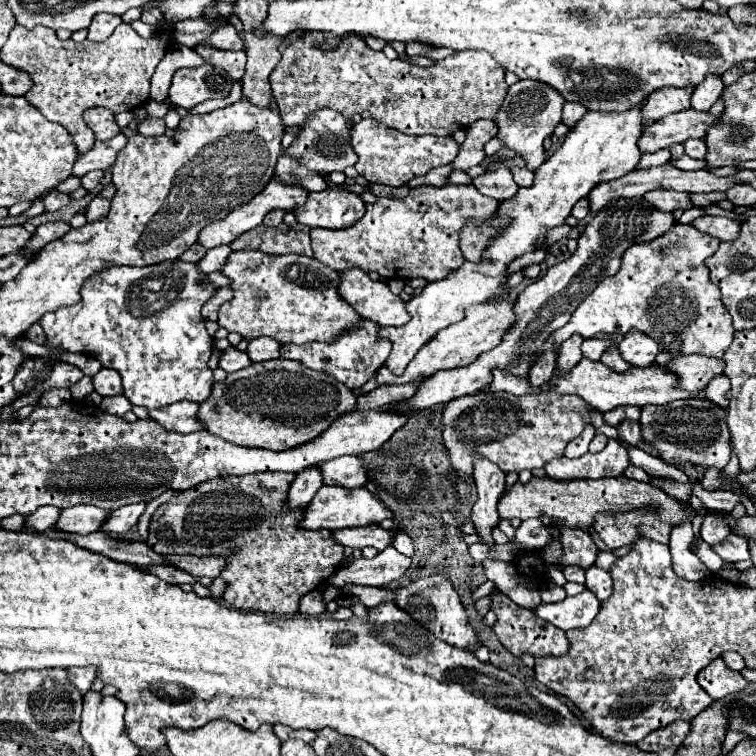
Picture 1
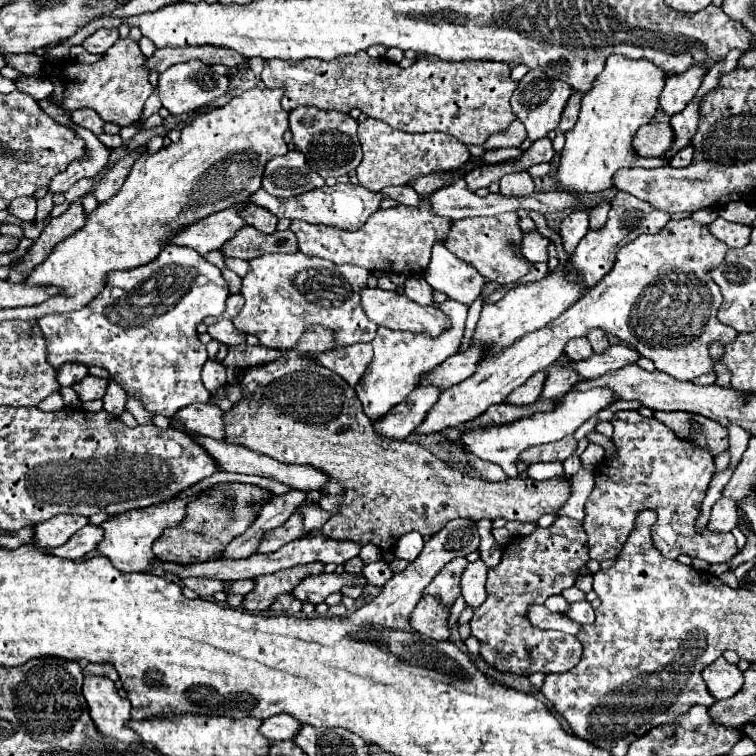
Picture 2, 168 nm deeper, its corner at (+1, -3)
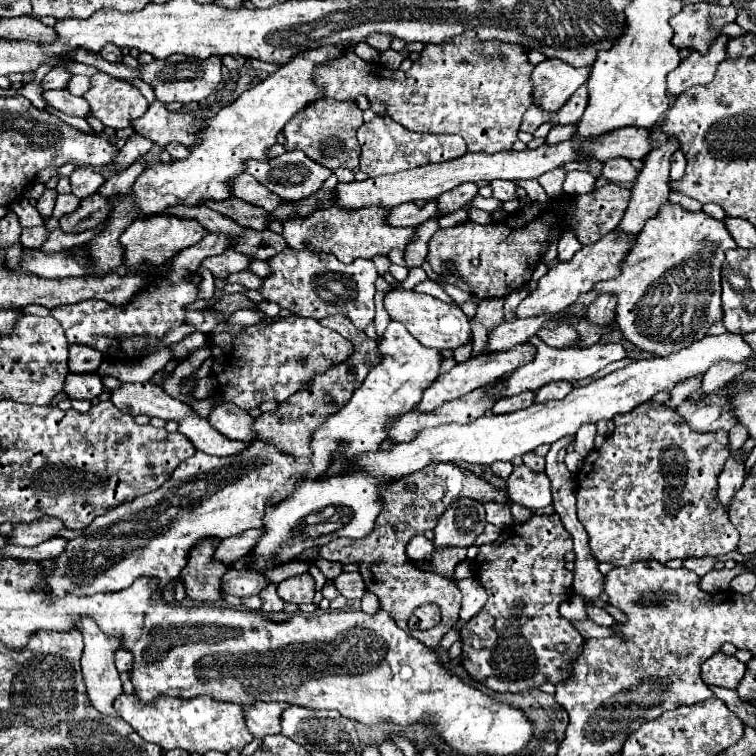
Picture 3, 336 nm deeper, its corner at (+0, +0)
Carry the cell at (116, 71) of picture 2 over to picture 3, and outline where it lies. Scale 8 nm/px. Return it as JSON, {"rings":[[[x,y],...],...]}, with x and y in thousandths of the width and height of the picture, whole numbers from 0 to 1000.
{"rings":[[[136,95],[120,101],[120,116],[112,122],[112,132],[123,153],[152,172],[173,167],[197,140],[181,114]]]}

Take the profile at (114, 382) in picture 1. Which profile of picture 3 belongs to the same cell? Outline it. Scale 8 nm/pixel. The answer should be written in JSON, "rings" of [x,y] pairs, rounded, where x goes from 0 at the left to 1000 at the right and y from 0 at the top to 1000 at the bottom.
{"rings":[[[91,495],[86,503],[86,519],[99,529],[123,529],[136,519],[136,503],[131,495]]]}

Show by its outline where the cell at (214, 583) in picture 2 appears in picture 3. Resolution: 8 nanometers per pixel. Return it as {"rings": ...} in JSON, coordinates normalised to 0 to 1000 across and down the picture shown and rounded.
{"rings":[[[300,754],[292,765],[292,786],[306,788],[335,788],[343,786],[356,770],[343,757],[319,757],[319,754]]]}

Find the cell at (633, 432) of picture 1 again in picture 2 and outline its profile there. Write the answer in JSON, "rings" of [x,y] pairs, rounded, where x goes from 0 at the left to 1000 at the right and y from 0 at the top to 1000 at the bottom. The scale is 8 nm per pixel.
{"rings":[[[817,544],[810,552],[810,562],[810,586],[815,597],[786,620],[786,647],[772,668],[770,697],[778,708],[780,739],[815,739],[831,708],[839,702],[841,681],[860,673],[870,681],[862,694],[862,718],[878,737],[894,739],[905,731],[934,745],[966,742],[976,731],[968,705],[937,700],[921,705],[918,697],[947,620],[944,602],[907,586],[907,581],[884,570],[878,560],[865,552],[849,552],[844,544]]]}

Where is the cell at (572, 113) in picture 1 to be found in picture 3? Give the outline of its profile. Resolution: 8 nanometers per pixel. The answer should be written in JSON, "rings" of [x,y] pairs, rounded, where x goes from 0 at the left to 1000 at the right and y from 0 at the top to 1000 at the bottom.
{"rings":[[[771,111],[771,114],[763,116],[763,122],[737,148],[737,161],[739,164],[763,164],[763,159],[774,148],[774,143],[776,143],[776,116]]]}

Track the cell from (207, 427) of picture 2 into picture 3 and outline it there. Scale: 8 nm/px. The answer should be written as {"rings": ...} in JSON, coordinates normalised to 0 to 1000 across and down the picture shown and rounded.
{"rings":[[[292,532],[292,534],[282,537],[274,558],[287,571],[292,571],[295,577],[300,577],[306,582],[324,582],[324,585],[335,582],[335,571],[332,571],[335,553],[306,532]]]}

